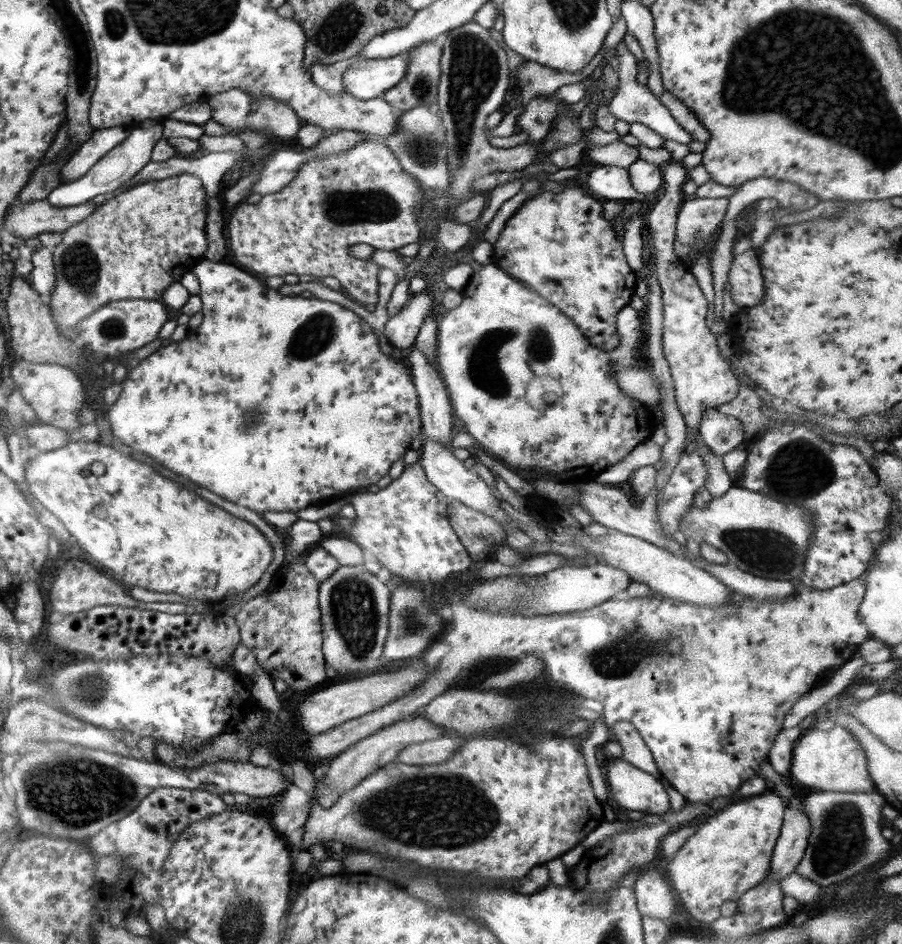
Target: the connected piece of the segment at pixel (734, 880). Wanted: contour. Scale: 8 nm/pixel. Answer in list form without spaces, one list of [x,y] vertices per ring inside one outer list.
[[[776,792],[742,799],[722,812],[716,811],[718,816],[716,812],[709,813],[708,822],[704,822],[678,849],[666,866],[666,872],[678,901],[692,918],[700,922],[720,918],[722,904],[737,901],[749,888],[766,880],[773,850],[780,837],[785,805],[785,799]]]

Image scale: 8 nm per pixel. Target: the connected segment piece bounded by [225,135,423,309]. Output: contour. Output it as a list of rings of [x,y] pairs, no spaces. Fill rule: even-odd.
[[[370,136],[362,137],[356,146],[343,150],[343,152],[337,152],[337,154],[331,154],[330,156],[314,156],[309,158],[305,165],[298,170],[294,180],[291,180],[280,192],[274,192],[262,196],[262,199],[256,204],[250,204],[242,202],[236,205],[234,214],[228,223],[226,224],[226,231],[230,236],[230,250],[236,258],[236,262],[240,264],[240,267],[247,272],[253,274],[261,274],[267,277],[270,276],[286,276],[286,274],[311,274],[318,280],[325,276],[334,276],[336,280],[340,281],[340,284],[349,293],[349,296],[354,301],[364,305],[365,307],[373,308],[378,302],[378,289],[379,280],[377,279],[379,270],[381,269],[371,258],[366,260],[360,260],[350,256],[349,248],[355,244],[364,243],[372,245],[376,249],[384,250],[396,250],[406,244],[412,244],[412,242],[418,243],[418,236],[420,236],[420,228],[416,223],[416,213],[420,204],[422,204],[423,190],[417,183],[417,180],[408,172],[406,172],[400,165],[397,156],[383,143],[382,138]]]

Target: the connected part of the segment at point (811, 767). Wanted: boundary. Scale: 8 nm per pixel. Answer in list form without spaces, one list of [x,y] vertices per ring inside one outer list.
[[[840,725],[829,731],[811,727],[794,745],[789,772],[802,786],[814,792],[875,792],[875,784],[867,769],[867,758],[854,735]]]

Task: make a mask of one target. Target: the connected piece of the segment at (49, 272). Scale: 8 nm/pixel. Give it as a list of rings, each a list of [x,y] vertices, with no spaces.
[[[42,245],[31,253],[33,269],[27,277],[28,282],[38,294],[46,300],[51,295],[55,285],[55,266],[52,249]]]

